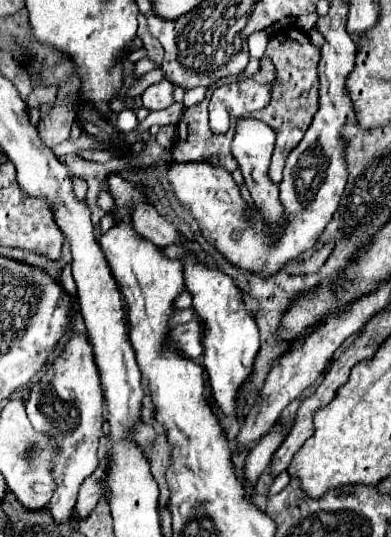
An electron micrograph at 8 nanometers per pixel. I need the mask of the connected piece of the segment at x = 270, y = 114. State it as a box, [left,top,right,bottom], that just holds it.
[254,27,320,183]

